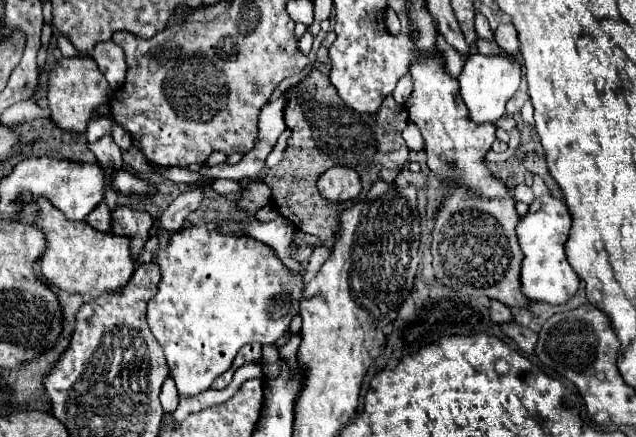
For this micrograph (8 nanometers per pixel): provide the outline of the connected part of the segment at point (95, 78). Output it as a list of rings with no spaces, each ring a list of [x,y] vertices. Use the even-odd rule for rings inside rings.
[[[89,56],[79,58],[61,58],[53,72],[49,74],[49,88],[47,88],[47,100],[51,110],[51,122],[67,132],[85,134],[87,124],[91,120],[93,110],[103,102],[109,102],[113,90],[105,76],[99,72],[97,64]]]

